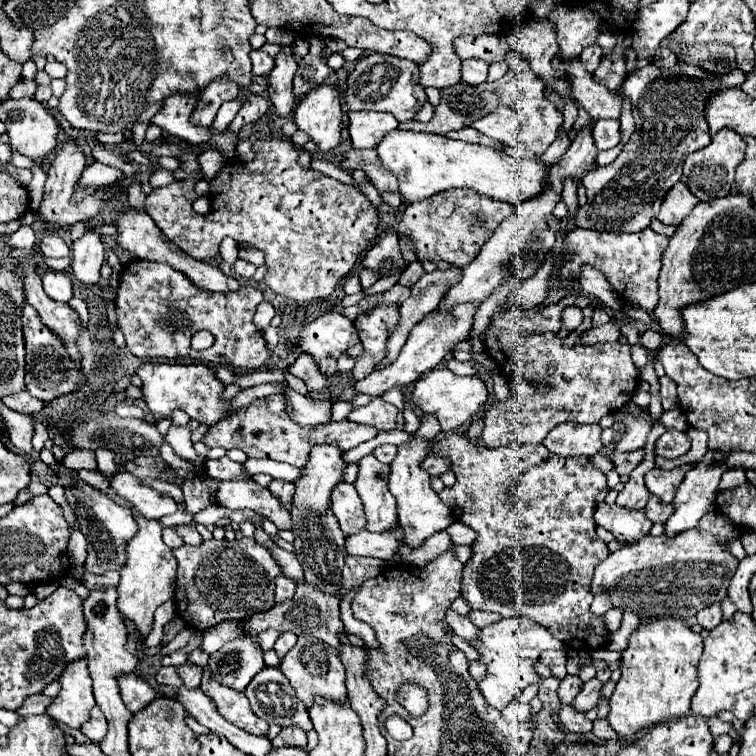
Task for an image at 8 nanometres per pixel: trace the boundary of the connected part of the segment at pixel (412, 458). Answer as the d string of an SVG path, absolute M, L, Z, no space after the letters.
M421 416L421 426L415 432L415 438L403 446L399 446L399 454L391 464L389 474L389 490L397 500L397 514L399 514L399 526L403 530L403 544L409 548L419 548L429 536L435 532L445 530L449 524L453 524L453 514L449 514L449 508L439 500L439 496L429 486L429 474L421 470L421 462L427 458L427 446L429 440L439 434L437 420L431 416Z

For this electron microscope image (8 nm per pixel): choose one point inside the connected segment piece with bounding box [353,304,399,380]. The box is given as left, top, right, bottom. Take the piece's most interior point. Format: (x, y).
(373, 327)

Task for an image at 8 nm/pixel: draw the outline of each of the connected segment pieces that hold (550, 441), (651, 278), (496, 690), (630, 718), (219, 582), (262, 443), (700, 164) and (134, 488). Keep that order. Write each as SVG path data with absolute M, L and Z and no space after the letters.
M565 422L555 426L543 440L543 446L557 456L595 456L605 446L599 424Z
M577 228L567 234L565 240L573 252L565 254L565 264L559 268L559 284L577 284L583 264L599 268L607 282L615 288L623 302L637 302L641 310L651 312L657 306L657 278L661 270L661 256L667 248L667 236L655 234L651 228L645 228L637 234L619 234L619 232L593 232Z
M523 616L489 624L481 628L477 639L469 640L469 643L478 651L479 660L487 666L487 676L479 682L479 690L485 696L485 700L489 700L489 704L497 710L505 708L529 684L539 684L541 678L535 672L535 664L543 650L563 648L563 644L557 638L553 638L543 624Z
M657 618L641 622L629 636L627 648L621 652L621 678L609 698L611 712L607 720L613 730L623 738L633 740L645 728L691 714L691 698L697 690L695 670L701 650L701 634L693 632L685 620Z
M255 538L241 540L209 540L201 546L181 546L173 550L179 570L175 602L179 616L187 626L195 630L209 630L225 620L245 620L253 612L265 612L273 608L275 600L275 576L281 568L265 546Z
M279 394L255 400L251 406L243 408L241 412L233 414L231 418L225 418L221 422L217 422L209 434L205 436L205 444L209 448L239 448L243 450L249 458L269 458L269 460L277 460L277 462L287 462L291 466L305 466L307 458L309 458L309 448L315 444L337 444L341 446L341 450L351 450L357 448L359 444L371 440L377 436L377 428L375 426L367 426L367 424L355 424L349 420L341 420L341 422L333 422L333 424L325 424L325 426L297 426L285 410L285 400Z
M721 128L715 136L711 136L711 144L689 154L685 158L685 168L683 168L683 182L689 186L689 190L699 198L699 200L713 200L727 196L731 192L733 180L735 180L735 168L741 164L745 156L745 142L743 138L733 132L731 128Z
M119 472L113 478L113 488L117 494L127 498L135 510L139 510L145 518L159 520L165 514L177 512L177 502L163 492L157 492L143 482L139 482L133 474L129 472Z

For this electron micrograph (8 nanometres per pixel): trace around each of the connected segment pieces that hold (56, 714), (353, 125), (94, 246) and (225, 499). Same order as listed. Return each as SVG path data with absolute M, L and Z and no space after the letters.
M81 658L69 662L57 680L61 684L61 692L47 706L47 714L71 728L79 728L87 722L89 710L95 706L87 660Z
M349 112L349 134L353 148L375 148L383 136L399 126L389 112Z
M89 228L71 246L71 270L77 280L85 284L95 284L99 282L99 270L103 262L105 262L103 234Z
M253 480L223 482L217 492L217 504L231 510L249 508L261 516L267 516L279 530L291 530L291 514L281 508L279 500L273 498L267 488Z

